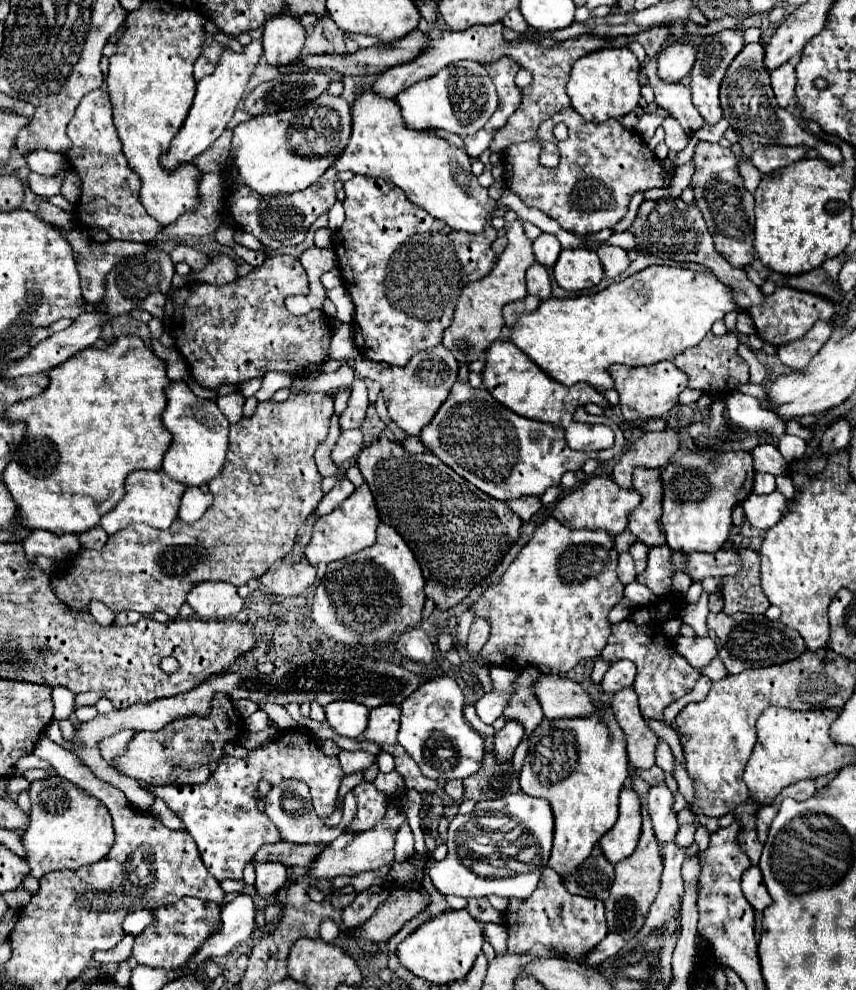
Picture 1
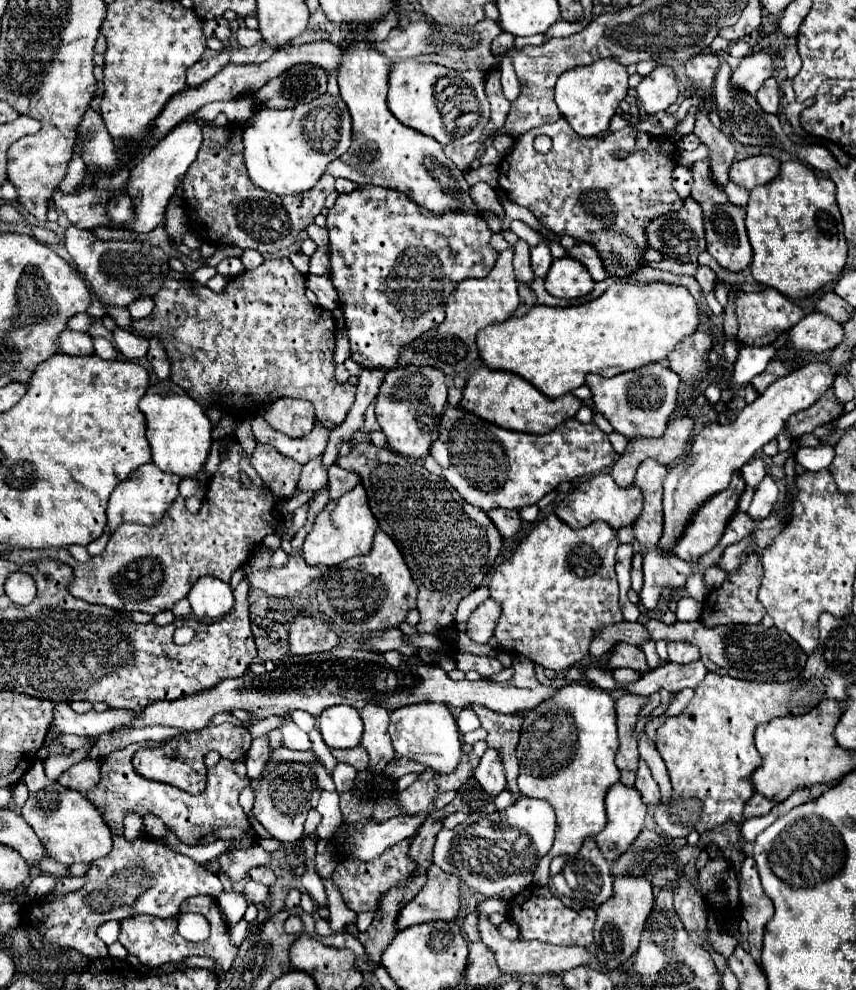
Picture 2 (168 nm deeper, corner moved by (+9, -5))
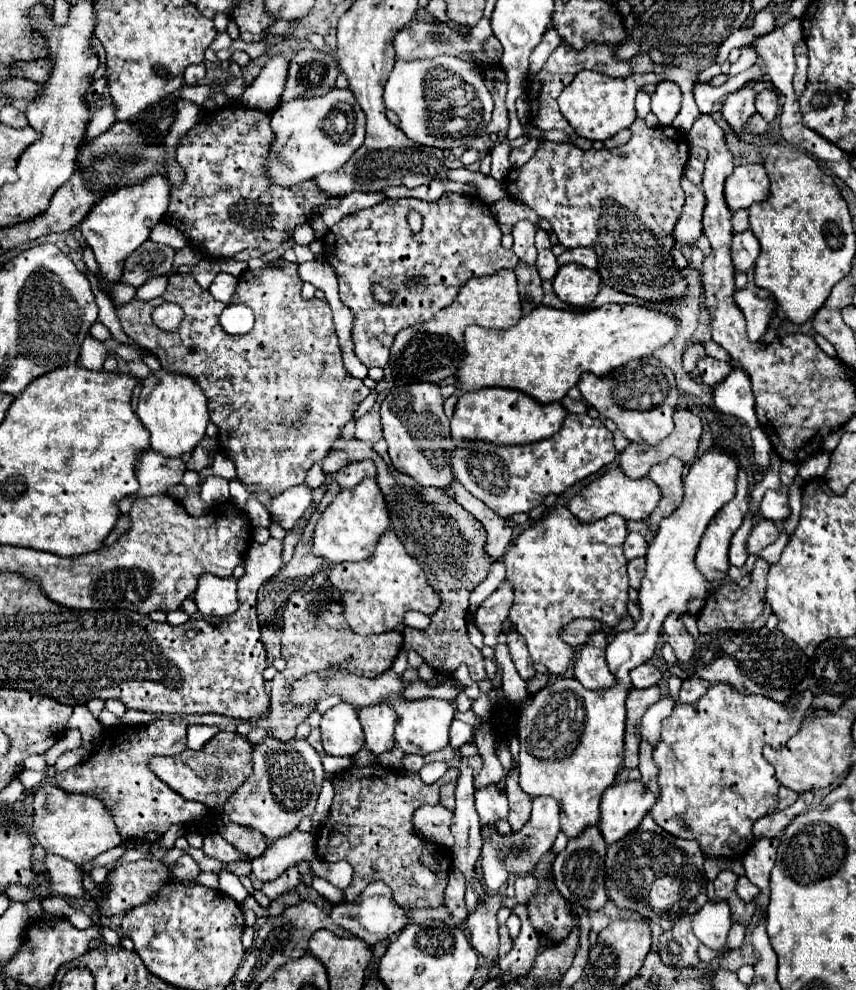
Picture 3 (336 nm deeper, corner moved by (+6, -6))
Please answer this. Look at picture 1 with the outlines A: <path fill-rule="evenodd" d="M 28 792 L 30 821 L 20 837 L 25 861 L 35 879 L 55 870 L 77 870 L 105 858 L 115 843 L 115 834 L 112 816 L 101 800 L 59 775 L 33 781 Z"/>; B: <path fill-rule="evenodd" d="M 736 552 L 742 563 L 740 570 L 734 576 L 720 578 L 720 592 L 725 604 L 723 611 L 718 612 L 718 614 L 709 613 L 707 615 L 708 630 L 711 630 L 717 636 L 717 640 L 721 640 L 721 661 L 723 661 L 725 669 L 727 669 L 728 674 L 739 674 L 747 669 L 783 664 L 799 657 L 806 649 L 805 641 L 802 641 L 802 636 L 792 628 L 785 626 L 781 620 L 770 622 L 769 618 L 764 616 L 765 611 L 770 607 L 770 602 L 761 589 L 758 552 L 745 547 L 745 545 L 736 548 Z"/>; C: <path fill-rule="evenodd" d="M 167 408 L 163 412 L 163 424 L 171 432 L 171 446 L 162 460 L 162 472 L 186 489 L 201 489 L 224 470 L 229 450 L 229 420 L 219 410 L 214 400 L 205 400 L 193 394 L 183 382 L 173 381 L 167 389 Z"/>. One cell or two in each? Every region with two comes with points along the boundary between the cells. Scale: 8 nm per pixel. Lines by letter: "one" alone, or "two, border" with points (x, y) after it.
A: one
B: two, border (722, 611), (730, 614), (736, 611), (763, 614)
C: one

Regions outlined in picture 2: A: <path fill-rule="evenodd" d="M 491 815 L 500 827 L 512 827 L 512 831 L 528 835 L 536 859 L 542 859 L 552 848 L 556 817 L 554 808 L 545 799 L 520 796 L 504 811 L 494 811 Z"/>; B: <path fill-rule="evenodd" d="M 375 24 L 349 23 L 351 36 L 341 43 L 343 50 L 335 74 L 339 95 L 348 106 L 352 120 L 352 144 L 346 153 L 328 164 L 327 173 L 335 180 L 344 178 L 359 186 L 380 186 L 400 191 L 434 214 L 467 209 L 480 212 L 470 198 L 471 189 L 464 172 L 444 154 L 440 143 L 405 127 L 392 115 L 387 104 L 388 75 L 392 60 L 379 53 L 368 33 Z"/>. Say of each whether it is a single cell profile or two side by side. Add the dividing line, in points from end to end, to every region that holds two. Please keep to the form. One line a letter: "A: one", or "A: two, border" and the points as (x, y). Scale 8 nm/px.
A: one
B: one

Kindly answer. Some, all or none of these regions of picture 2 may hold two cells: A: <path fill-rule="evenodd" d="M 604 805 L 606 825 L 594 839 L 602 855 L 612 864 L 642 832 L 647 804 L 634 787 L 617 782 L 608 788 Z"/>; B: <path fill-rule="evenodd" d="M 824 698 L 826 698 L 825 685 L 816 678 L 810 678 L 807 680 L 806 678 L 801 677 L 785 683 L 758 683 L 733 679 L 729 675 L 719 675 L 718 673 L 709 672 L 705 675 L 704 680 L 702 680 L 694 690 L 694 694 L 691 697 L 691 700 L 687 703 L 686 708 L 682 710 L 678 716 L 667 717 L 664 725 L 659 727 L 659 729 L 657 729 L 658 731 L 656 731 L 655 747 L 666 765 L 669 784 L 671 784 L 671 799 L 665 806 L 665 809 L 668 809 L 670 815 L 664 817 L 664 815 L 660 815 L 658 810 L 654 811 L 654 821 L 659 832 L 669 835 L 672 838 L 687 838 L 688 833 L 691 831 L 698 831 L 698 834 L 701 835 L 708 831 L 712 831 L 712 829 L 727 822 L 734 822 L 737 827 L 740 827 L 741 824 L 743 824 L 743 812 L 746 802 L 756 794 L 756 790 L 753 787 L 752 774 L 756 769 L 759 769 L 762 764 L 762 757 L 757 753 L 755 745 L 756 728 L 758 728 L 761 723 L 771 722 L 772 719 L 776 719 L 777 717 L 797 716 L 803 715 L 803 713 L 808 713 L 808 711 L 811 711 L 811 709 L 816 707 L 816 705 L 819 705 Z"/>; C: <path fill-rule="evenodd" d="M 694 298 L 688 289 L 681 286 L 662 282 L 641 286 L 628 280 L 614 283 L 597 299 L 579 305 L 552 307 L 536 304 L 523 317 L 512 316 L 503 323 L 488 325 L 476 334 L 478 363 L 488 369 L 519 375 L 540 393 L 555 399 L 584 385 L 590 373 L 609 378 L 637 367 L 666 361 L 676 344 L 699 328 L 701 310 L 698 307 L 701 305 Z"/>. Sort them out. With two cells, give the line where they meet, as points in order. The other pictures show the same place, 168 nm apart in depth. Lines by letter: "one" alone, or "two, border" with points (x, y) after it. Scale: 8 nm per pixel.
A: one
B: one
C: one

